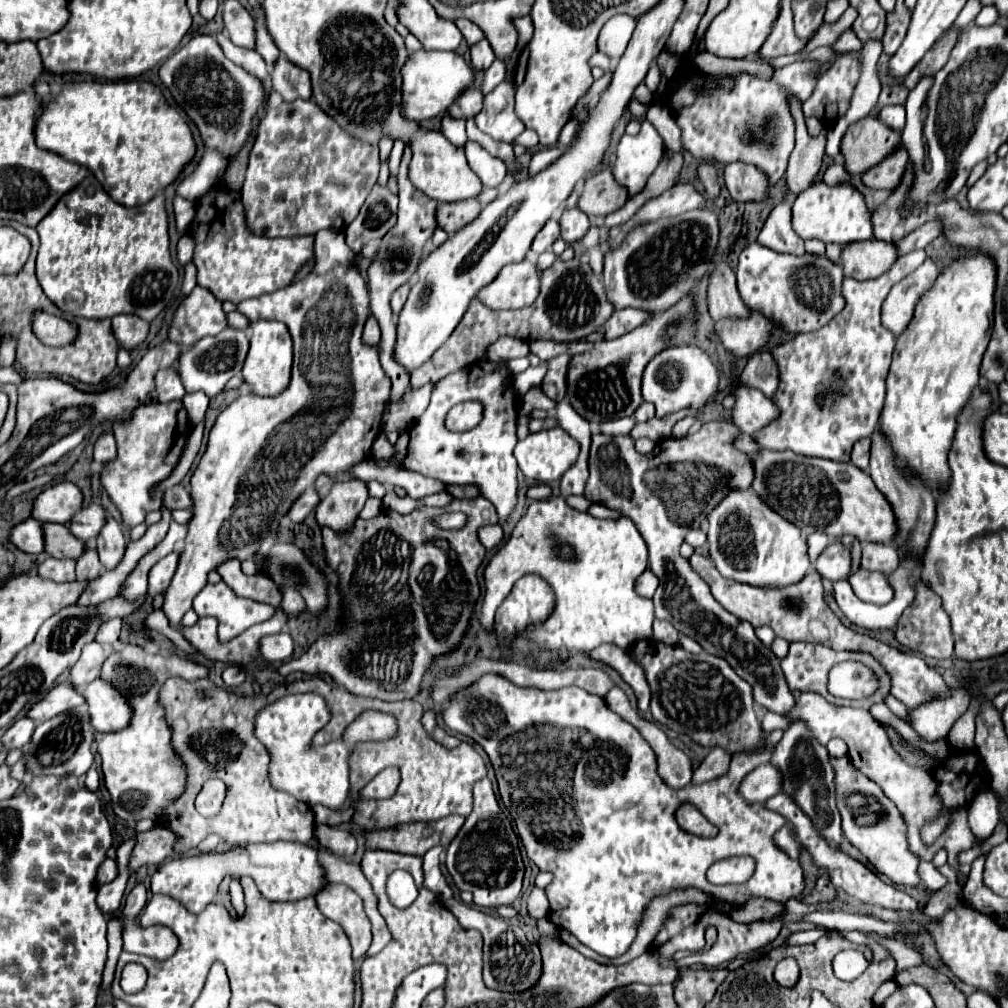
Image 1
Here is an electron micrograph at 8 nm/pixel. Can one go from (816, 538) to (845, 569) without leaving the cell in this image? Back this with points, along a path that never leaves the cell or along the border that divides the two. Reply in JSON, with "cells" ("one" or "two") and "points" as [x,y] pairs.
{"cells":"two","points":[[813,564],[814,562],[817,562],[817,559],[820,557],[820,554],[825,552],[826,546],[829,546],[831,541]]}

